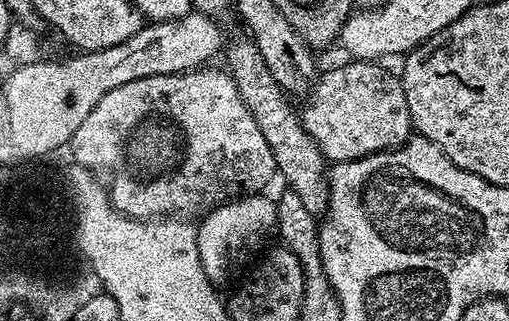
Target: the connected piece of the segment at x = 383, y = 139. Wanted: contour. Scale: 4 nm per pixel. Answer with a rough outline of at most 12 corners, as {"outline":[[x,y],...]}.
{"outline":[[349,60],[324,71],[303,128],[333,164],[409,141],[396,73]]}

